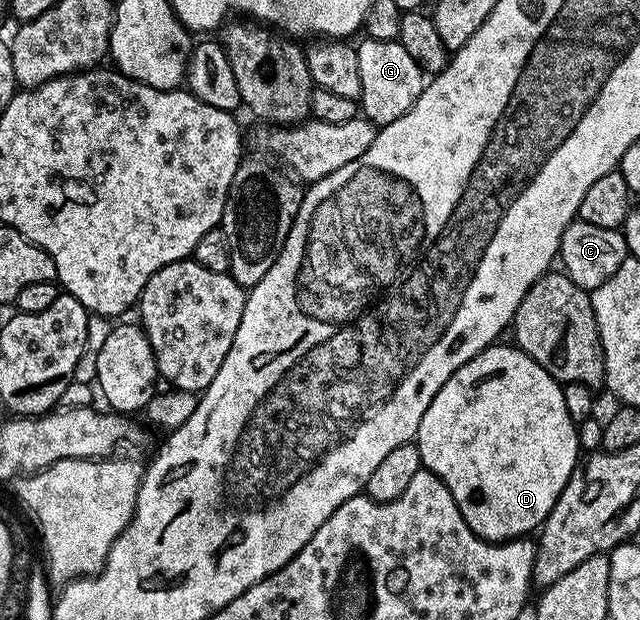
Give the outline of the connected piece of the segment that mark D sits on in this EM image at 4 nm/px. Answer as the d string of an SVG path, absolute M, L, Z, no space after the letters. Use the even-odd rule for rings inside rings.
M514 344L486 346L480 354L473 356L473 360L461 364L461 368L457 368L457 372L453 372L453 376L449 376L449 380L445 380L445 384L441 384L441 392L437 392L437 396L433 396L429 408L425 408L425 416L421 416L417 445L421 452L423 466L436 474L445 484L445 488L449 488L465 524L469 524L469 528L477 536L481 536L486 542L493 543L510 542L513 538L534 535L549 516L553 504L557 504L569 476L581 461L579 432L576 422L569 416L569 408L565 408L563 386L556 382L553 376L549 376L549 372L545 372L545 368L541 368L541 364L537 364L537 360L533 360Z

